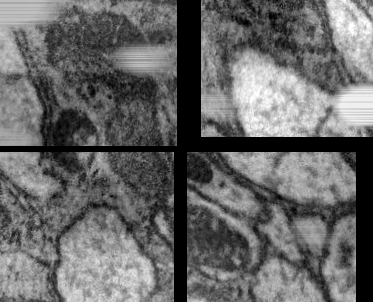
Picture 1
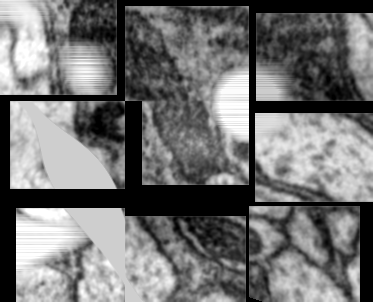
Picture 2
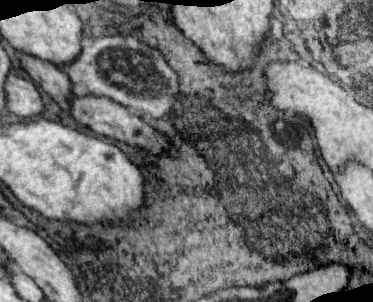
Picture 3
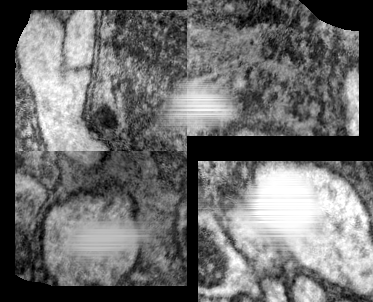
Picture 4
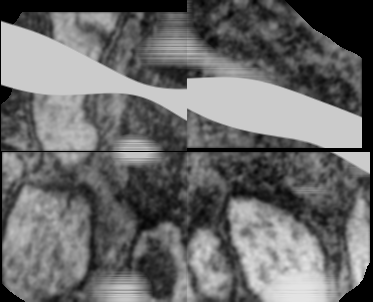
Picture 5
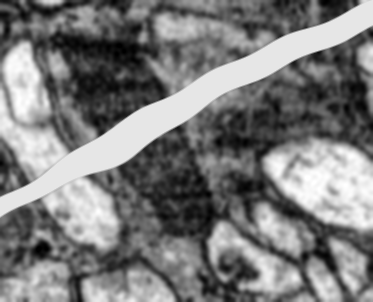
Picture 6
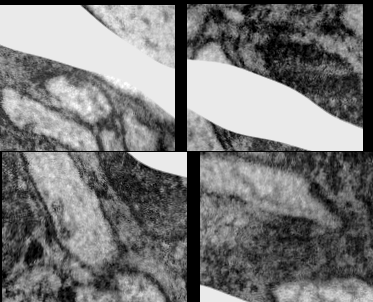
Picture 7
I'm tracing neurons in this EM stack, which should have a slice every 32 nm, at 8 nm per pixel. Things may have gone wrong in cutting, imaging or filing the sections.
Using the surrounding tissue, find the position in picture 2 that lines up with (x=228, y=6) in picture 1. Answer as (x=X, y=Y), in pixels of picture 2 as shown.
(x=227, y=32)

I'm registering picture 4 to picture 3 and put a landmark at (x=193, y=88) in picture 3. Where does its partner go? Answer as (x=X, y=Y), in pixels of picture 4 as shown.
(x=167, y=187)

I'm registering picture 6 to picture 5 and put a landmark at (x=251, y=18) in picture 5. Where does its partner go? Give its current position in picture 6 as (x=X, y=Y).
(x=167, y=3)

